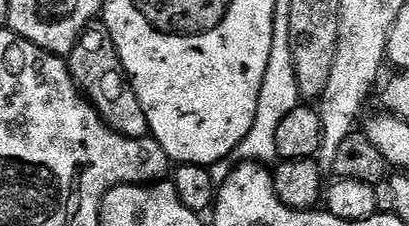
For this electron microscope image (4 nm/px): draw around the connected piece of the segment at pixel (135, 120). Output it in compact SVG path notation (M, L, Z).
M102 21L89 23L88 28L80 34L74 45L72 54L67 56L68 72L72 75L76 86L86 96L89 103L104 119L105 125L113 127L120 135L128 139L146 139L150 132L146 113L138 105L138 97L132 91L128 74L124 71L122 61L118 57L118 49Z

